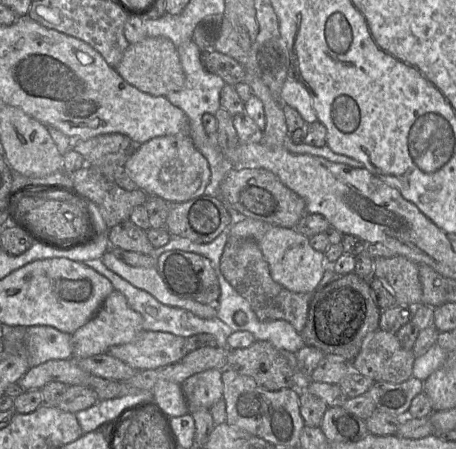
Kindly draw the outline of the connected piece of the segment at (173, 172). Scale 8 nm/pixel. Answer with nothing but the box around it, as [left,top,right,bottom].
[123,136,210,203]

